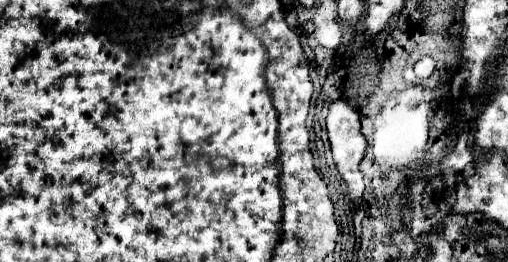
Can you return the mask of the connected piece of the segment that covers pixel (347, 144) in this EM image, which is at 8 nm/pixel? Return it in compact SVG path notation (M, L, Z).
M338 99L330 105L330 113L328 113L328 135L330 135L330 145L332 145L332 155L334 155L334 163L342 175L342 179L348 183L348 191L350 191L350 207L354 212L354 227L361 231L360 221L364 218L365 210L361 206L362 193L364 193L364 181L362 181L362 173L360 173L360 161L364 157L364 149L366 149L366 139L360 133L360 115L354 107L350 107L346 101Z

